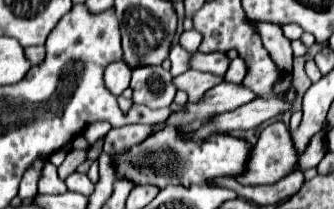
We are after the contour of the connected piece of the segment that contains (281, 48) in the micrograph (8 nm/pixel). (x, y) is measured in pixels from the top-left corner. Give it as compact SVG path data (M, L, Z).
M256 22L256 28L262 36L264 48L268 50L272 62L280 70L280 78L272 88L272 96L284 96L286 90L292 88L292 48L290 40L282 34L278 24L270 22Z

